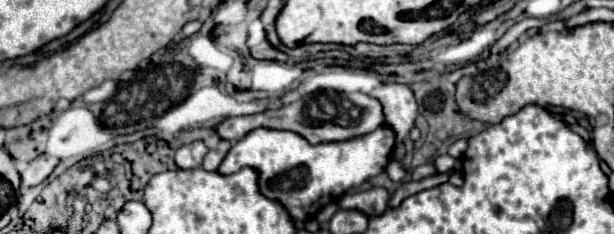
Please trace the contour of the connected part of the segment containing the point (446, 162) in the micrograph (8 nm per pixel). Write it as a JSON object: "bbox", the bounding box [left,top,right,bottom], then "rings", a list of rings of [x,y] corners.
{"bbox":[435,155,461,173],"rings":[[[439,155],[435,161],[435,167],[439,173],[447,173],[447,171],[461,171],[461,161],[451,157],[451,155]]]}

